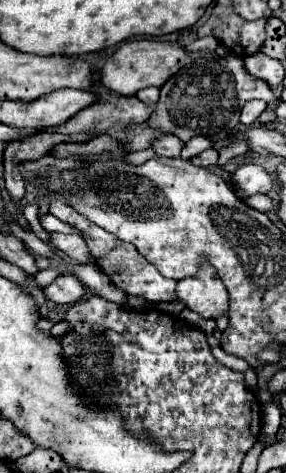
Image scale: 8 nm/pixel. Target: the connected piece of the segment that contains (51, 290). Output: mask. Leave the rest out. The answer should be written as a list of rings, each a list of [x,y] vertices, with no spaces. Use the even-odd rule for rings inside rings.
[[[61,275],[55,283],[43,289],[45,297],[59,303],[59,305],[71,305],[85,297],[87,289],[75,275]]]

